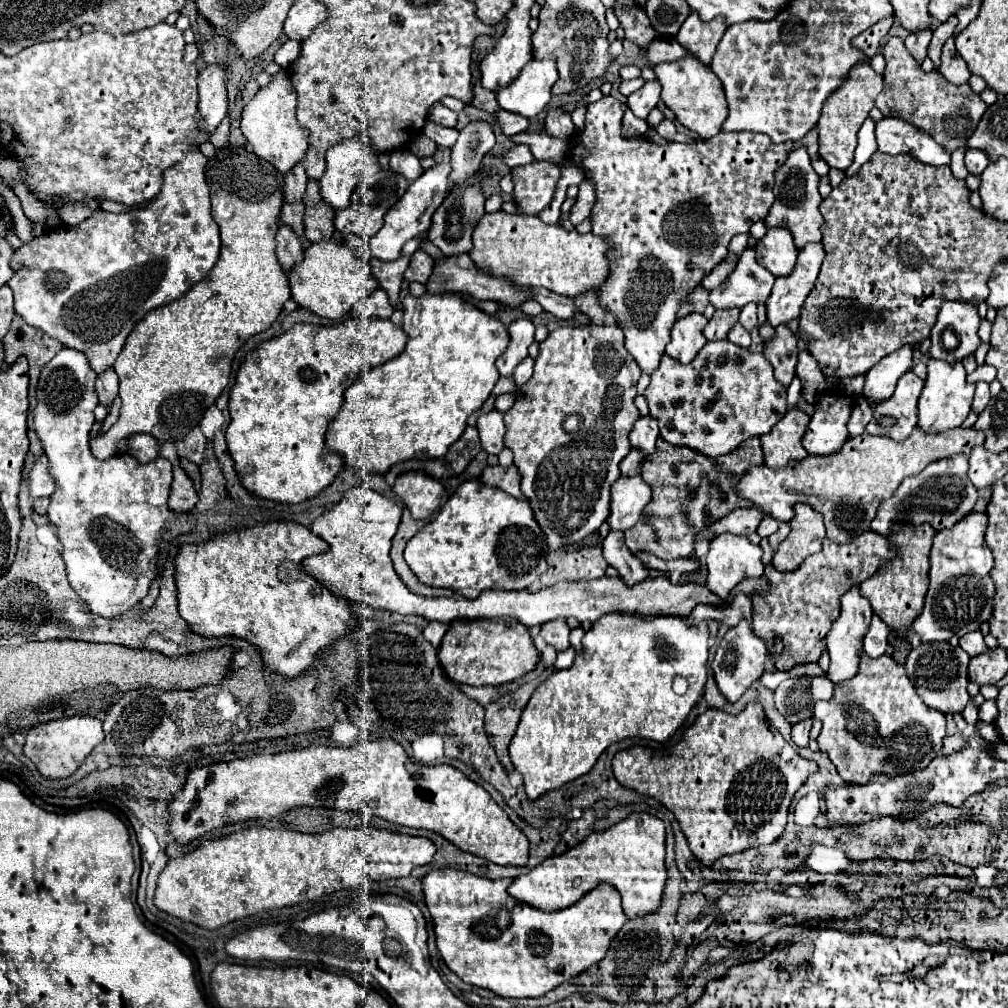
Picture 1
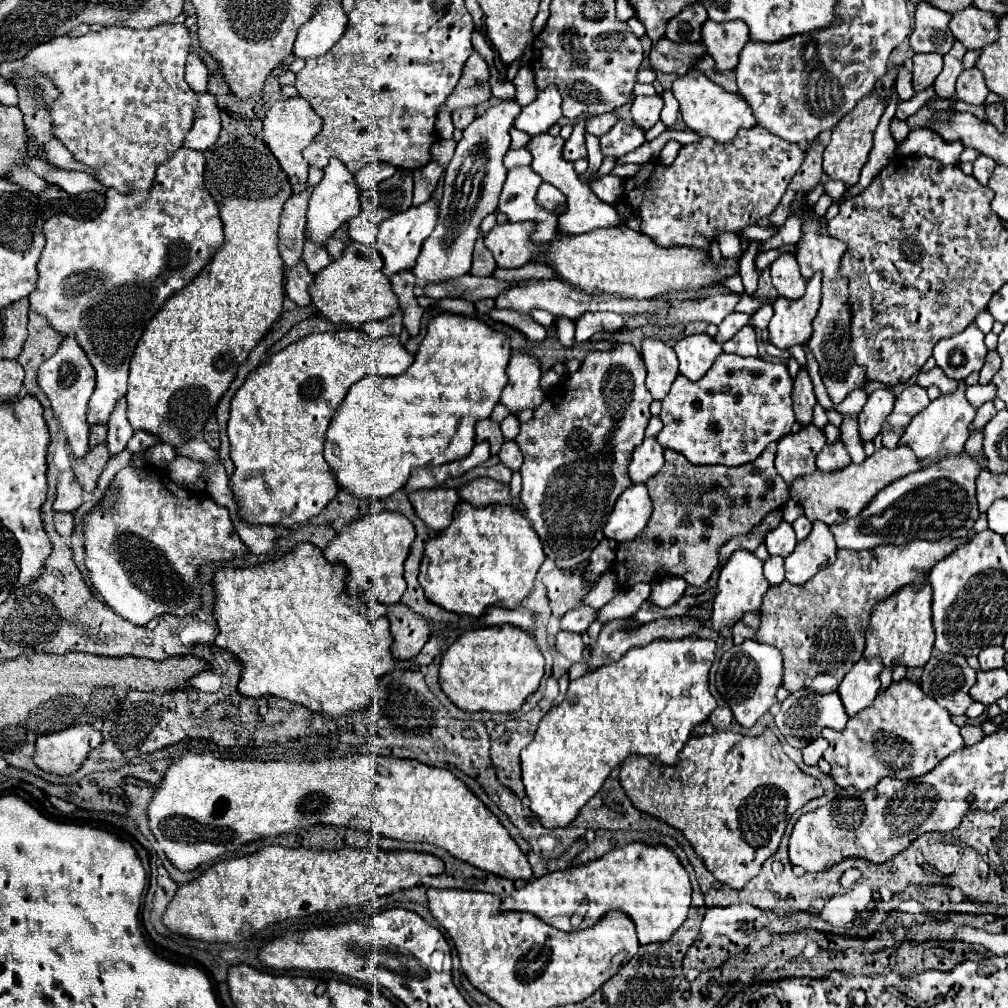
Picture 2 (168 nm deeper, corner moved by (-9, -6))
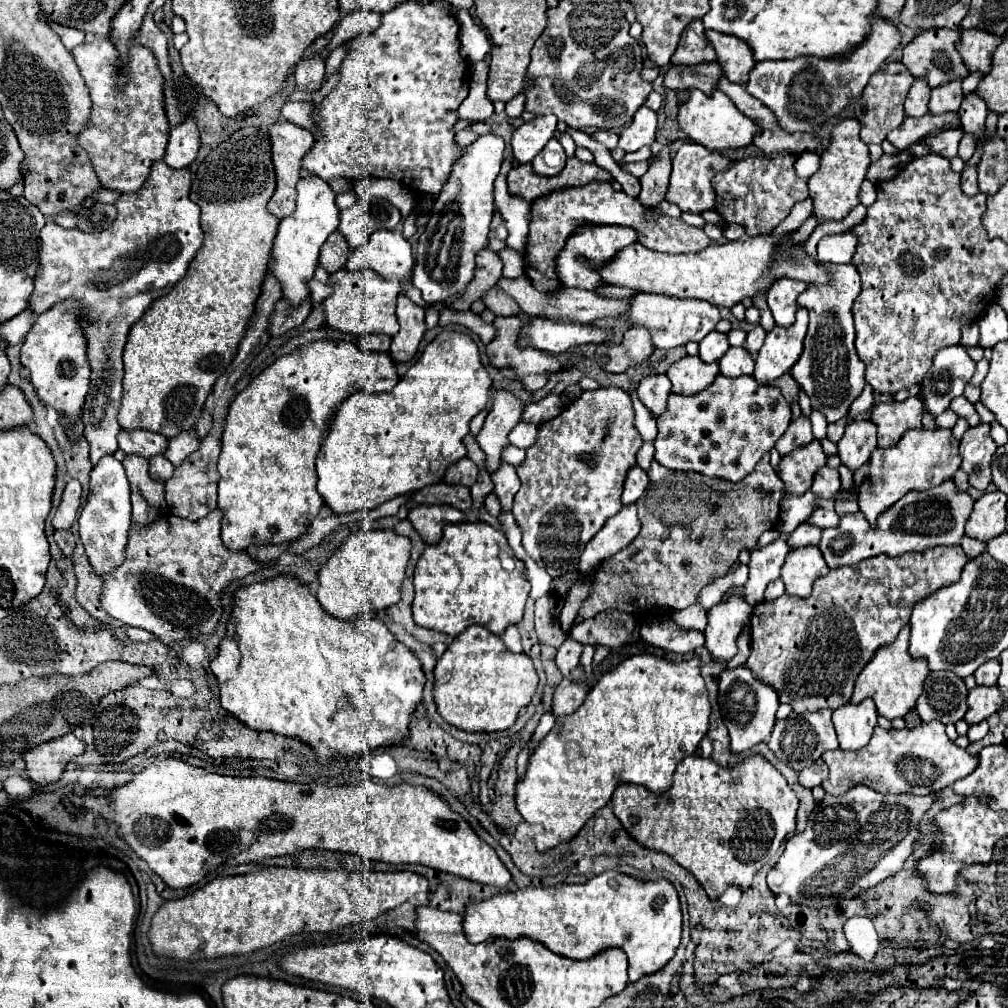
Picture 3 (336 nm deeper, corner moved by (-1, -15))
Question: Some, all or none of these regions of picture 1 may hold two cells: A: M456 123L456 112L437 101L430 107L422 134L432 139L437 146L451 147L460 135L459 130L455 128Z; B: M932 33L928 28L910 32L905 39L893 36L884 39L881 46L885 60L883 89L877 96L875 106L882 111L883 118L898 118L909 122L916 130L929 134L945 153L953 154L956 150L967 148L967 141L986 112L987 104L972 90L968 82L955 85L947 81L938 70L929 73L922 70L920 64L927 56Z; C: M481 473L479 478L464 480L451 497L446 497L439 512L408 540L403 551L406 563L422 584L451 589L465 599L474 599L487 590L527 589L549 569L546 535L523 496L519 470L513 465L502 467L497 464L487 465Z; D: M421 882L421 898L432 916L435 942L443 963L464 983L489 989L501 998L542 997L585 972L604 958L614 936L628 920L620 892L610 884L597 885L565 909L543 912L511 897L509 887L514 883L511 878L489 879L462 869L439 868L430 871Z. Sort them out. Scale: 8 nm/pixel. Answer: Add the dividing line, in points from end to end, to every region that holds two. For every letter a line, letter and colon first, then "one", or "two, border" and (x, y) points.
A: two, border (427, 121), (431, 120), (449, 127), (454, 126)
B: two, border (903, 39), (903, 45), (909, 54), (920, 63)
C: two, border (478, 479), (492, 487), (501, 488), (512, 496), (523, 497)
D: one

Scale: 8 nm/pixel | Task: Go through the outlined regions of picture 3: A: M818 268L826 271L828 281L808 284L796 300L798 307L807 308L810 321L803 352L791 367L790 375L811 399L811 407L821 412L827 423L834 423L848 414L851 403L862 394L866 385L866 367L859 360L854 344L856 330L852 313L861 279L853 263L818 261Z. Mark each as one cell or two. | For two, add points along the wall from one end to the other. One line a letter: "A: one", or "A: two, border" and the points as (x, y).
A: one

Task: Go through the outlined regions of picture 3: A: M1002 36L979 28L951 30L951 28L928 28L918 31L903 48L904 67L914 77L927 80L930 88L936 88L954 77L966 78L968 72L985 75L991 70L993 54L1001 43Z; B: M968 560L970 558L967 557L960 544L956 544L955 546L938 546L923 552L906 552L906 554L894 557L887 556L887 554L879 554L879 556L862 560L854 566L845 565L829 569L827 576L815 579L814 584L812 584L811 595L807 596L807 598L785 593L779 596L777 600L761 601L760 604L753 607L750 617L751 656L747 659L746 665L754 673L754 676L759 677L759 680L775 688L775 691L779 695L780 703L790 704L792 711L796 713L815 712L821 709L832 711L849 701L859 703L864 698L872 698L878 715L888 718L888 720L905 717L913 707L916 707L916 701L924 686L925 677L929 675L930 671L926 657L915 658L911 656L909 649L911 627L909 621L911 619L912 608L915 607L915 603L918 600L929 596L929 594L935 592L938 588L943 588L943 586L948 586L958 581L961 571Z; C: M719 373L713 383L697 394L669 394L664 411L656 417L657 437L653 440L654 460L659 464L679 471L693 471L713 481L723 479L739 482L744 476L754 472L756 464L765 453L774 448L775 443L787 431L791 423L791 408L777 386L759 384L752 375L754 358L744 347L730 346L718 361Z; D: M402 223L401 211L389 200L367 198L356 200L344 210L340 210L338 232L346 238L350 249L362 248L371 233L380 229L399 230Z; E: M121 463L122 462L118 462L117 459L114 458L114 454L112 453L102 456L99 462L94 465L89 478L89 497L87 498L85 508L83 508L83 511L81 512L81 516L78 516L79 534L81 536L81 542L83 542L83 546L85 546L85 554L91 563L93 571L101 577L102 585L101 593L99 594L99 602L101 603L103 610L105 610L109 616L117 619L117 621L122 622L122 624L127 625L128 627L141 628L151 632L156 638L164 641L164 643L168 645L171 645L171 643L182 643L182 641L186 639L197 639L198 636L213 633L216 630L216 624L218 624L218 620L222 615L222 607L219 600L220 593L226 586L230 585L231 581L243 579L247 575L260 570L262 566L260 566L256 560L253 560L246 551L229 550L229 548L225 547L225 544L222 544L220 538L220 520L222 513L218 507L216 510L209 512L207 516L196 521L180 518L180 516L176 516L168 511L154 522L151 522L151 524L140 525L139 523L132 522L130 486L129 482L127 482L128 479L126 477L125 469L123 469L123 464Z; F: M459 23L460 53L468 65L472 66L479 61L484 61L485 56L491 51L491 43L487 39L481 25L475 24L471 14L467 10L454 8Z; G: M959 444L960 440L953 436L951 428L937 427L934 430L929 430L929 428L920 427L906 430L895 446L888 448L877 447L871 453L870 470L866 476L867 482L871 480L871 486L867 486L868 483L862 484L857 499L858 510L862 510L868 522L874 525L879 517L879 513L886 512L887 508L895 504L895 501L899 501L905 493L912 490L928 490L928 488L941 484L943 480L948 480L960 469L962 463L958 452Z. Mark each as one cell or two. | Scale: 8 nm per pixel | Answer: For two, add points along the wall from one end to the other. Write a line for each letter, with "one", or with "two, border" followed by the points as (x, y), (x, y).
A: two, border (960, 30), (954, 46), (964, 67), (968, 71)
B: two, border (908, 623), (898, 632), (893, 640), (882, 644), (864, 664), (855, 678), (850, 700)
C: two, border (719, 373), (728, 377), (742, 374), (751, 375)
D: one
E: two, border (132, 522), (126, 534), (126, 544), (123, 550), (124, 559), (101, 577)
F: one
G: one

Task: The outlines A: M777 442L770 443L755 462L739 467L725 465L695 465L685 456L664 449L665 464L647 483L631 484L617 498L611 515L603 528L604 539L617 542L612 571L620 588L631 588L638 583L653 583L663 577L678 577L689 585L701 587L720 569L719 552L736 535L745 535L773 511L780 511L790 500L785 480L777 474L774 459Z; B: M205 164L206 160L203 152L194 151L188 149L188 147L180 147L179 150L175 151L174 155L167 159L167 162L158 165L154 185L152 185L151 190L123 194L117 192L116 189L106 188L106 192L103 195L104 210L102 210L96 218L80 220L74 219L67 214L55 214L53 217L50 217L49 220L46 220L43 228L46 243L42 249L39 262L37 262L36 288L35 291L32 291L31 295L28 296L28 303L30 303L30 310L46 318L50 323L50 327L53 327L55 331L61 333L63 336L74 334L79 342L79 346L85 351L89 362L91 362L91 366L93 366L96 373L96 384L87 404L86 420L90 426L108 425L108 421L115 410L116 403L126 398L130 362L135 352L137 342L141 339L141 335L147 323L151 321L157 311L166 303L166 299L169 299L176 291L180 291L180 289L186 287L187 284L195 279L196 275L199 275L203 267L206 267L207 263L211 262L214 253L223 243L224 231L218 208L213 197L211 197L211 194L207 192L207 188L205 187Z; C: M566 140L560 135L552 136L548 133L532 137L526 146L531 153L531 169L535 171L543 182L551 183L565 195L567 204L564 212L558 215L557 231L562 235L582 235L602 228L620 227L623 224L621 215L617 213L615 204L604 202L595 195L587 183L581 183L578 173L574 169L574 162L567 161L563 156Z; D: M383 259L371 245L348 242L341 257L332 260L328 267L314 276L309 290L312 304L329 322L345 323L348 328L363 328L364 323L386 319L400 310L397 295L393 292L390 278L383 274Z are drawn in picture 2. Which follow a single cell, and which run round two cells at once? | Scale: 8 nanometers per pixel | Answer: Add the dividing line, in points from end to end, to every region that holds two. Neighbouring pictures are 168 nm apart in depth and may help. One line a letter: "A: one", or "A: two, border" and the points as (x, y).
A: two, border (644, 484), (652, 506), (650, 516), (644, 528), (633, 538), (621, 541), (618, 544)
B: one
C: one
D: one

